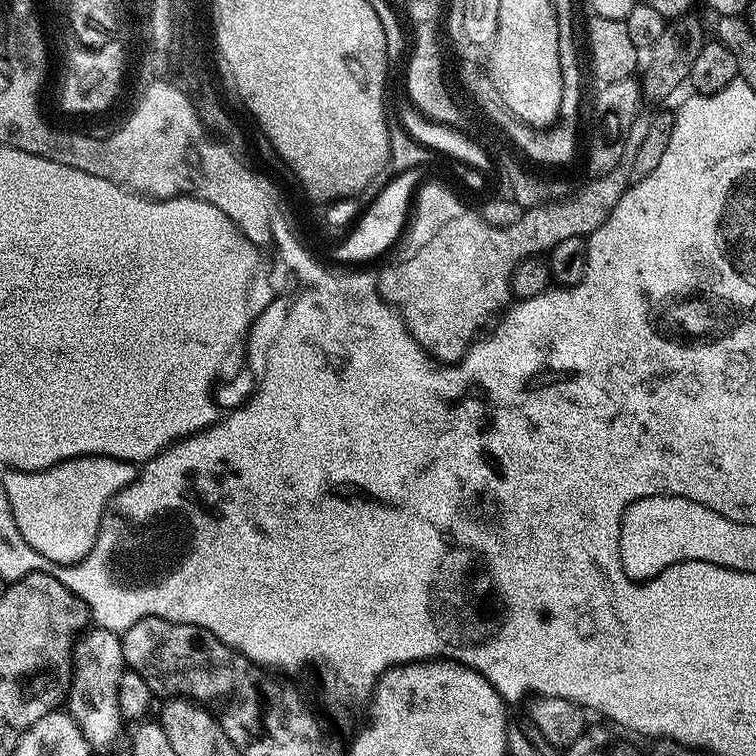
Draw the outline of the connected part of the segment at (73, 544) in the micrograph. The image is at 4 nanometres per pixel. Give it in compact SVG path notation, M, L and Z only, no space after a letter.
M82 456L42 471L9 469L5 473L3 495L10 502L19 533L49 563L63 566L79 563L95 548L106 505L136 479L138 468L130 460Z

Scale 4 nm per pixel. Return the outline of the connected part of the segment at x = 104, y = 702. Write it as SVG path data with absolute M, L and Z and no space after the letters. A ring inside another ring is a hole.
M89 627L73 643L70 653L71 664L72 685L68 688L66 711L75 718L76 724L93 749L104 748L119 738L122 723L118 706L118 682L126 670L126 665L120 636L110 628Z

